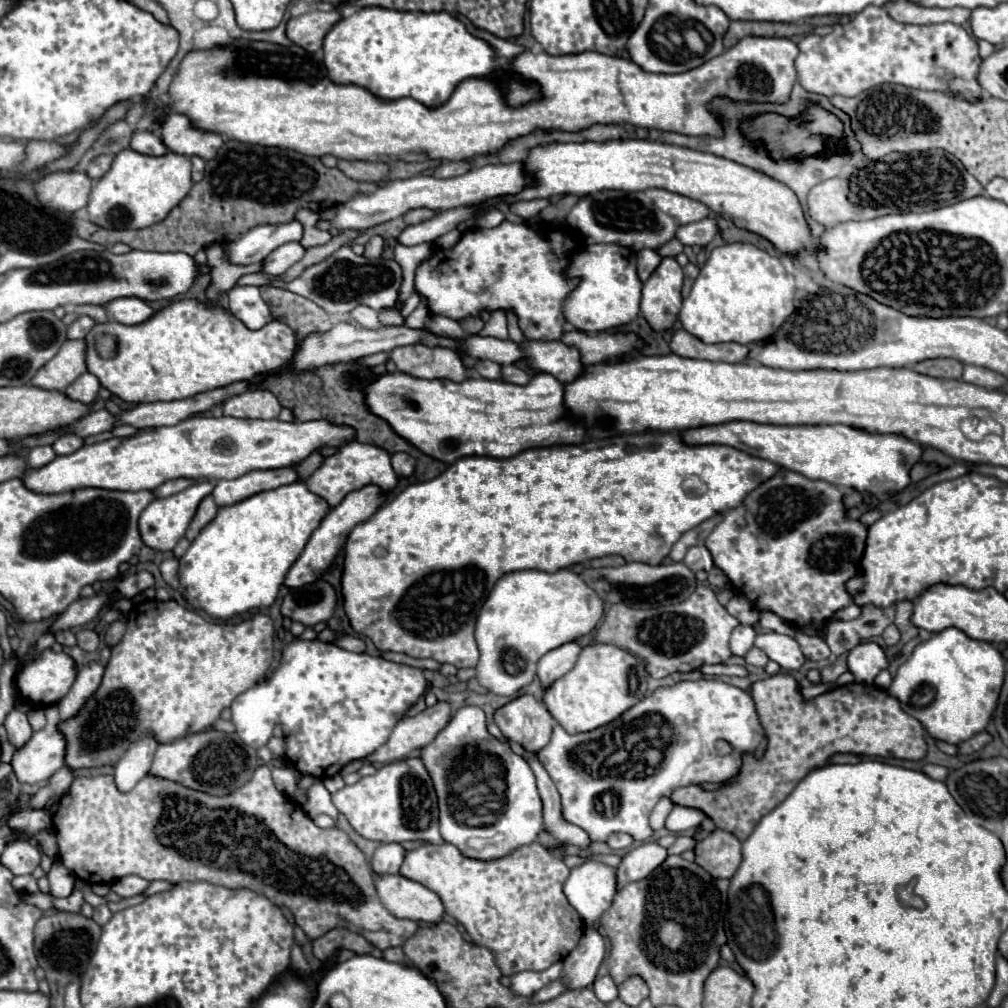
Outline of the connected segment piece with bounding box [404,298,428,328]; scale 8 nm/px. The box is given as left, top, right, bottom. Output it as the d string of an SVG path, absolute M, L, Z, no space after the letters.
M426 298L420 302L420 306L405 318L404 325L410 326L410 328L422 328L424 326L424 320L428 316L428 304L426 304Z

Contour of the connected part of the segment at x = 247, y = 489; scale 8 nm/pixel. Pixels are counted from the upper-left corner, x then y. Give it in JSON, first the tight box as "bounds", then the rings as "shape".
{"bounds":[212,468,296,506],"shape":[[[280,468],[280,470],[252,470],[234,480],[218,480],[212,492],[212,498],[218,506],[232,506],[240,500],[246,500],[258,492],[274,490],[284,484],[296,482],[294,468]]]}

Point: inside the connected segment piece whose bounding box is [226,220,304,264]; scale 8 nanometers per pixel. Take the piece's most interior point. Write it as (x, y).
(254, 246)

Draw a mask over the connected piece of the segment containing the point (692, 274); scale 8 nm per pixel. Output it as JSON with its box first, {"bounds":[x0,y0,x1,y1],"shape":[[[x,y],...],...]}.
{"bounds":[682,264,700,296],"shape":[[[688,264],[688,266],[684,268],[684,286],[682,286],[682,296],[688,296],[690,288],[692,288],[692,280],[696,280],[698,272],[700,272],[700,270],[698,270],[696,264]]]}

